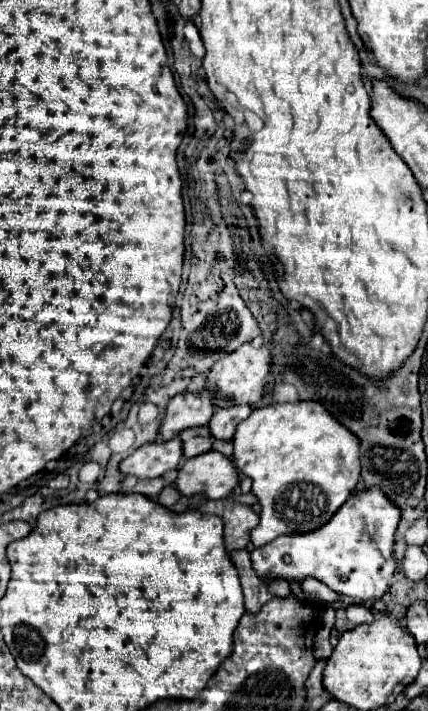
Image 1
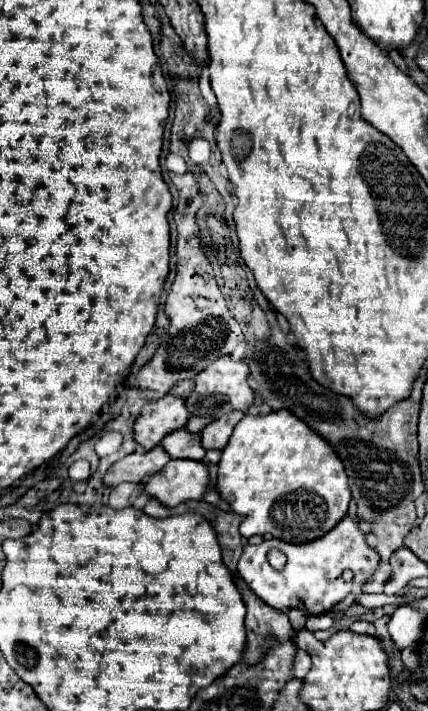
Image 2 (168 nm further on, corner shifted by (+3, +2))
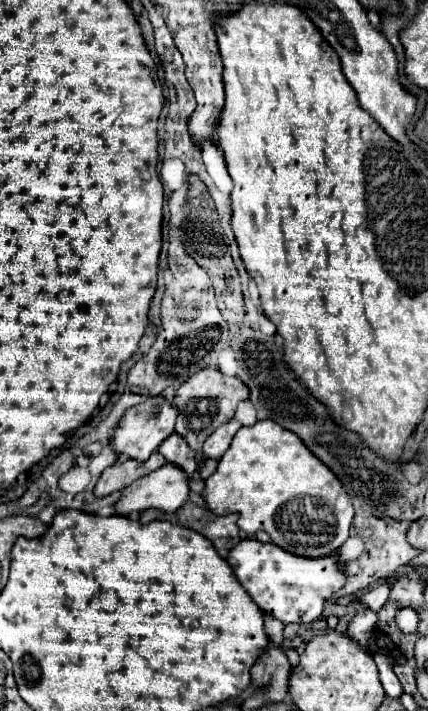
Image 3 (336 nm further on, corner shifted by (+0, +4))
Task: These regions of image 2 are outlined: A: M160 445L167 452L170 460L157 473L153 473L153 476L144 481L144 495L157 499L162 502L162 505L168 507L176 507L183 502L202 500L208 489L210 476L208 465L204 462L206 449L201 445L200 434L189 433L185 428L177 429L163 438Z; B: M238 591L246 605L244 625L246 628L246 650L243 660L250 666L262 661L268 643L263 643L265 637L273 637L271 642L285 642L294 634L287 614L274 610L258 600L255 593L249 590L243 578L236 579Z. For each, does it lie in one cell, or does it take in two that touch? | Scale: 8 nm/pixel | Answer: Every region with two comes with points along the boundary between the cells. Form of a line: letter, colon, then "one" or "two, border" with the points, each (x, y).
A: two, border (170, 459), (192, 459), (203, 462)
B: one

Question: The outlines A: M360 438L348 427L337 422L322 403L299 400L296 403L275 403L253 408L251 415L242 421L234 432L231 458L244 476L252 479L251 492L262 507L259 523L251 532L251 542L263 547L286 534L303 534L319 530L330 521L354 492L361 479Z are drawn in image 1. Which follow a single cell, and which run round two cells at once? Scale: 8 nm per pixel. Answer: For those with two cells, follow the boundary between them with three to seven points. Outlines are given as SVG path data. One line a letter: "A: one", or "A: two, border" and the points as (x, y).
A: one

